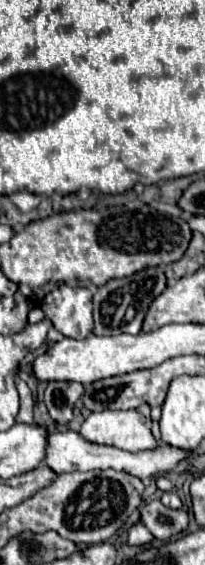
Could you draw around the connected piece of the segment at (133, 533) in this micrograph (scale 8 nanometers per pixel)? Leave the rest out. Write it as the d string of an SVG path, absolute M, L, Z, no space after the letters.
M136 523L130 531L128 531L128 543L130 546L143 546L152 541L152 533L142 525L142 523Z

